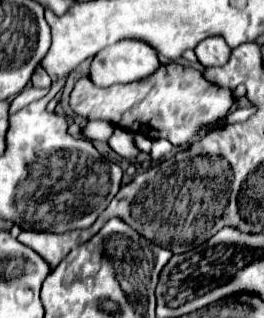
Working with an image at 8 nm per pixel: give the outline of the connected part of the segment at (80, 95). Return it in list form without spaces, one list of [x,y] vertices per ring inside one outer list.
[[[162,64],[150,78],[124,86],[98,88],[88,78],[82,78],[76,82],[70,96],[72,110],[88,120],[108,120],[120,128],[136,128],[152,140],[166,138],[174,146],[190,142],[200,126],[226,116],[232,102],[228,88],[216,88],[206,82],[198,70],[188,74],[176,64]]]

